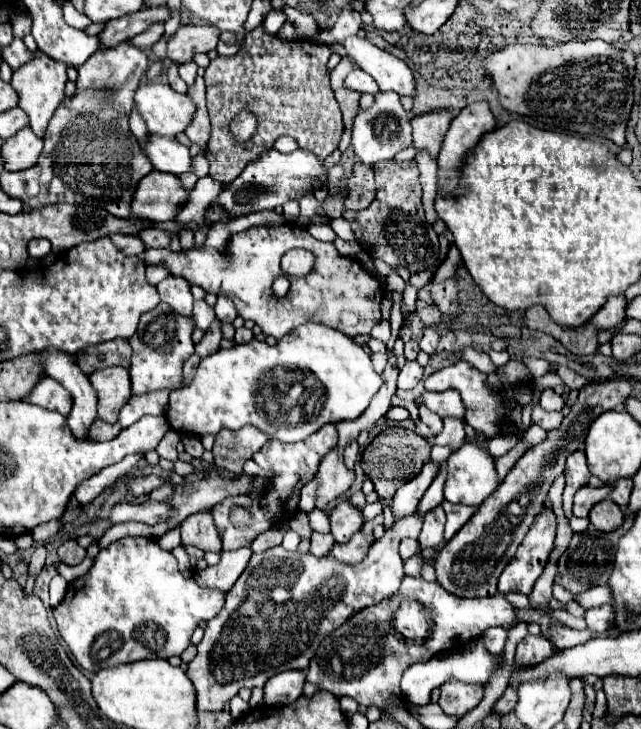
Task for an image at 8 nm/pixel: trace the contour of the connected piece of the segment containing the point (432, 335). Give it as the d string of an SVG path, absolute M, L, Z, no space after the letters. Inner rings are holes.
M427 327L427 329L423 331L423 339L419 341L421 351L425 351L427 355L433 355L435 349L437 349L437 343L439 343L439 335L437 335L437 331L431 329L431 327Z

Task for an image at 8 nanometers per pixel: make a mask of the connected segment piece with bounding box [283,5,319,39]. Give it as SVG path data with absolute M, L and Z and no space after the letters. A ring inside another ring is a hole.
M285 5L283 13L287 15L289 21L295 21L299 39L311 39L311 37L315 37L319 33L319 27L317 27L317 21L315 21L313 15L309 15L309 13L303 15L301 11L297 11L295 7L289 7L289 5Z

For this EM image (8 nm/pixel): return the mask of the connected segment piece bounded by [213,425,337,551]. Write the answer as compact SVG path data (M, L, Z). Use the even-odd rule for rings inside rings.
M325 425L321 427L317 433L309 435L305 441L299 443L281 443L281 441L267 441L259 453L253 455L253 461L257 465L261 465L263 469L271 469L275 471L275 477L269 481L269 489L261 499L252 500L249 495L238 495L227 497L223 503L213 507L213 517L215 523L219 527L219 531L223 533L223 551L235 551L239 547L249 545L259 533L271 529L275 523L287 523L297 515L297 505L299 505L299 491L303 485L307 485L307 481L313 479L313 475L317 473L317 467L321 463L321 459L337 445L337 431L333 425ZM233 507L243 507L251 513L251 523L245 527L235 527L229 521L231 509Z

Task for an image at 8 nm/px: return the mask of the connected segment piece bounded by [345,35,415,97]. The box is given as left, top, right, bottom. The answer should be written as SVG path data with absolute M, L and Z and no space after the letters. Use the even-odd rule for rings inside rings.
M357 35L345 39L345 51L357 67L377 81L381 91L395 91L399 95L415 97L413 71L399 57L381 51L369 39L359 39Z

